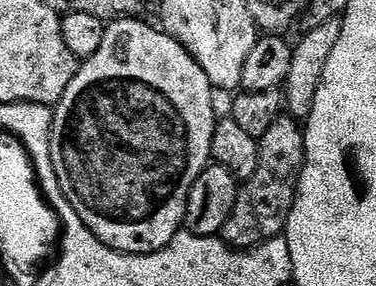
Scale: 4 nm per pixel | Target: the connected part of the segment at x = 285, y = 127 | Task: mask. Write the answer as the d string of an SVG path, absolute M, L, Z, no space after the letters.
M278 116L258 139L258 167L252 172L250 178L245 179L238 187L236 204L232 204L232 212L228 220L224 220L220 237L228 246L236 250L248 250L251 246L258 246L261 242L267 242L269 238L277 238L286 229L286 221L290 215L290 209L294 207L294 195L296 193L296 179L306 156L306 139L304 130L294 118Z

